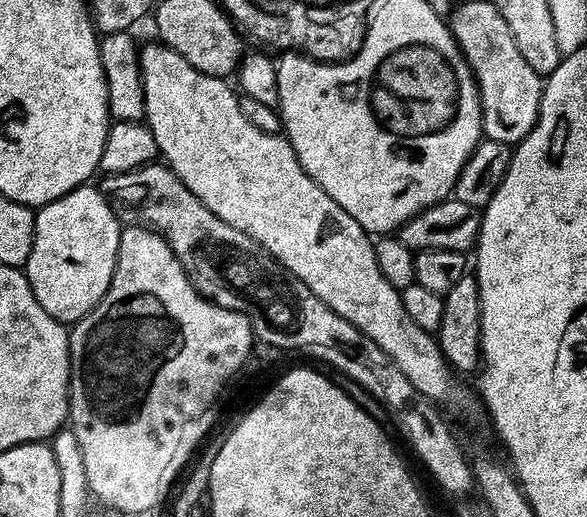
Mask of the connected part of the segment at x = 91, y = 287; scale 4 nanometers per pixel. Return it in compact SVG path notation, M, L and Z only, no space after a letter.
M85 183L74 191L54 199L48 205L35 210L36 223L33 227L33 247L26 264L28 282L46 315L61 323L75 323L85 317L106 295L114 267L118 259L118 243L122 222L112 210L107 197L99 188Z

